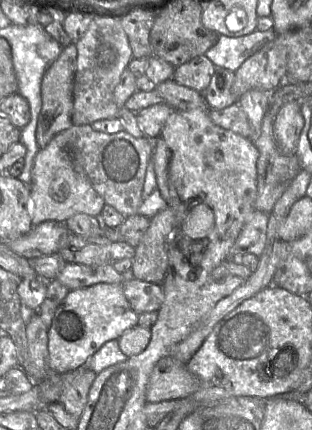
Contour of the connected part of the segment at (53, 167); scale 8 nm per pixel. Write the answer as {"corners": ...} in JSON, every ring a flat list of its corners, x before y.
{"corners":[[57,134,44,149,38,150,33,159,30,180,30,215,33,226,46,221,65,222,79,213,97,216,100,215,105,204,105,200,95,191,85,174,75,169,71,154,65,148,65,138,62,134]]}

